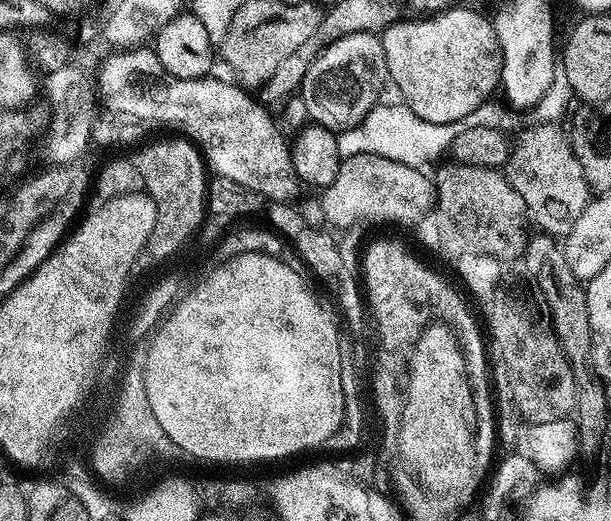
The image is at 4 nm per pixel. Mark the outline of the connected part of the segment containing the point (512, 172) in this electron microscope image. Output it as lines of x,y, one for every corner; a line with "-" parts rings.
536,123
536,128
531,128
524,134
517,147
512,151
505,165
505,175
507,181
513,186
513,190
517,190
517,194
521,194
521,198
525,202
530,219
541,227
546,235
556,238
565,238
569,234
569,230
573,230
573,222
577,222
577,218
581,218
581,210
585,210
587,201
592,199
593,193
587,179
585,178
585,170
581,170
581,162
577,162
575,151
571,149
571,142
566,131
563,132
561,127
554,123

